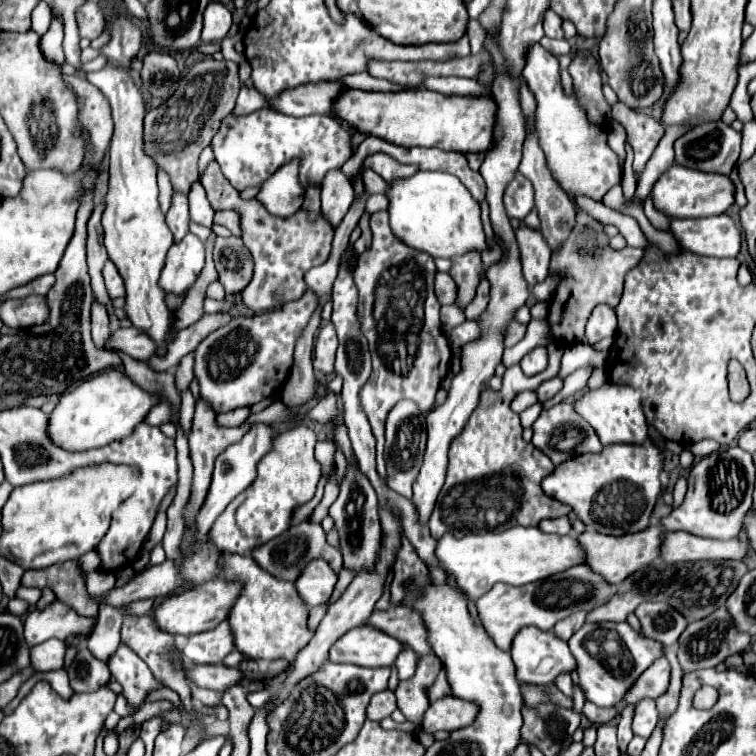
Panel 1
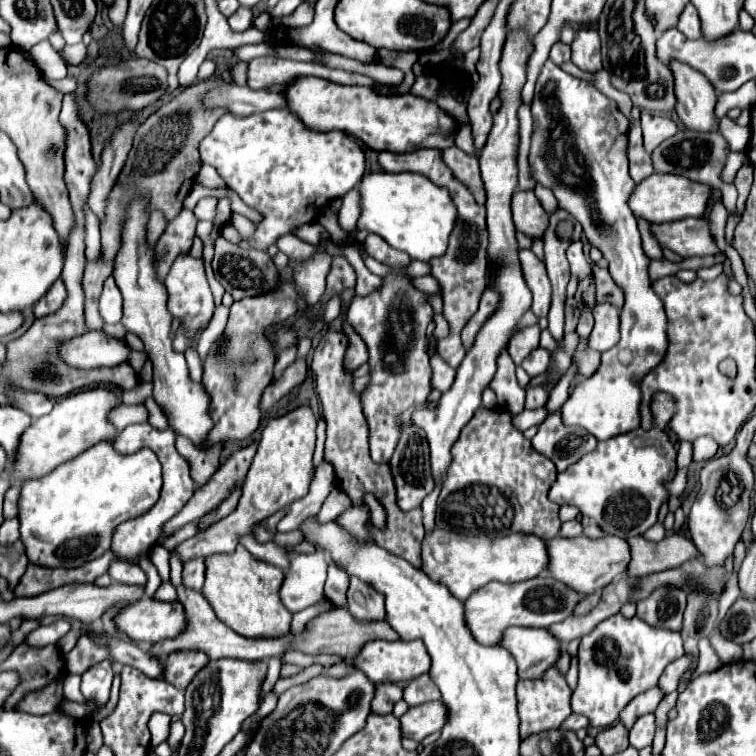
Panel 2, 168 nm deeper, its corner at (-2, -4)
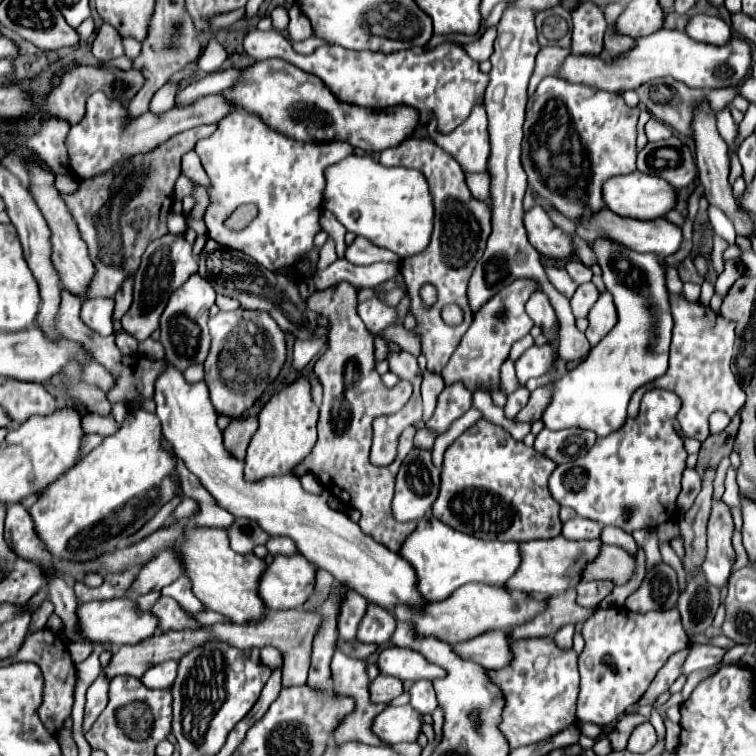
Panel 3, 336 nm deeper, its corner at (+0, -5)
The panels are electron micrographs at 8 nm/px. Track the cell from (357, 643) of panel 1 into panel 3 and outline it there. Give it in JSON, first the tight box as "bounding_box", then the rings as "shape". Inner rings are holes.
{"bounding_box":[378,646,444,680],"shape":[[[386,646],[378,656],[378,670],[380,674],[394,676],[398,680],[434,680],[444,676],[444,668],[428,662],[420,652],[412,648],[398,648]]]}

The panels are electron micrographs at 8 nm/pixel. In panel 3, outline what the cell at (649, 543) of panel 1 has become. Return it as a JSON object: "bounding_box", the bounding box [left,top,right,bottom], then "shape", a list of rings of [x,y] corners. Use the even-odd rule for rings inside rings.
{"bounding_box":[506,536,602,596],"shape":[[[564,536],[548,538],[548,540],[530,540],[520,544],[522,548],[522,564],[512,580],[506,582],[506,588],[520,592],[538,592],[542,596],[558,596],[562,592],[580,584],[584,568],[596,560],[600,552],[602,540],[566,540]]]}

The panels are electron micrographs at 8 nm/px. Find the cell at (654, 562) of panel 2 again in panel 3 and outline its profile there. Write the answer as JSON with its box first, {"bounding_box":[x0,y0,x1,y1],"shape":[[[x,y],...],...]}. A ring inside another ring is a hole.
{"bounding_box":[586,546,636,586],"shape":[[[602,546],[602,556],[590,564],[590,572],[586,572],[588,580],[610,580],[614,586],[626,584],[636,572],[636,556],[628,554],[620,546]]]}

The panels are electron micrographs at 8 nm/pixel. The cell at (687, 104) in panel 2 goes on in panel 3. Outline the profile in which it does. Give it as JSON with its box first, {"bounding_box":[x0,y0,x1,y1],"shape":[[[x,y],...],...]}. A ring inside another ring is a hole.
{"bounding_box":[692,96,754,236],"shape":[[[706,96],[694,104],[692,138],[694,138],[694,146],[696,146],[696,164],[698,164],[698,170],[700,170],[700,176],[698,178],[700,178],[700,182],[706,188],[706,194],[704,194],[706,200],[710,204],[714,204],[714,206],[720,206],[728,214],[728,218],[734,222],[734,228],[736,228],[738,234],[748,236],[748,232],[754,232],[754,228],[750,224],[748,214],[736,210],[736,204],[734,204],[734,198],[732,198],[732,188],[728,184],[728,172],[730,172],[728,156],[726,156],[728,146],[722,140],[722,136],[718,134],[718,128],[716,128],[716,112],[710,108],[710,102],[708,102]]]}

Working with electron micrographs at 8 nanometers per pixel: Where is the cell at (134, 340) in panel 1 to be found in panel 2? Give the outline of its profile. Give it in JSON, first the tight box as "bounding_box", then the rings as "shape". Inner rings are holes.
{"bounding_box":[58,331,130,369],"shape":[[[88,331],[76,339],[68,339],[68,343],[60,343],[58,355],[70,367],[96,369],[114,367],[116,363],[128,361],[130,347],[104,331]]]}

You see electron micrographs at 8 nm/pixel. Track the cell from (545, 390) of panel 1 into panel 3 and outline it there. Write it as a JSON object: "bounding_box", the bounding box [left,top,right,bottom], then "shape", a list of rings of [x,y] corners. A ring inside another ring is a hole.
{"bounding_box":[504,386,530,418],"shape":[[[520,386],[516,392],[508,394],[508,402],[506,402],[506,406],[504,406],[506,416],[508,416],[508,418],[514,418],[514,416],[528,404],[528,398],[530,398],[530,392],[528,392],[524,386]]]}

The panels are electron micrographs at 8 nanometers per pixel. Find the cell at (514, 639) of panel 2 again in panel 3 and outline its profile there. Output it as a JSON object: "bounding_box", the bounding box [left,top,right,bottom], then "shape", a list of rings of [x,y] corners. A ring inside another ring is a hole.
{"bounding_box":[454,632,514,670],"shape":[[[486,632],[486,636],[476,636],[474,640],[468,640],[466,644],[456,644],[454,650],[458,650],[458,654],[466,660],[472,660],[488,670],[500,670],[500,668],[506,668],[510,666],[510,662],[514,660],[514,654],[512,654],[512,648],[510,648],[512,640],[508,638],[508,632]]]}

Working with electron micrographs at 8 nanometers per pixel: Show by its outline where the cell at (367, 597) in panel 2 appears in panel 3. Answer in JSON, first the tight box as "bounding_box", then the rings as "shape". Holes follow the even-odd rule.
{"bounding_box":[356,604,394,646],"shape":[[[368,604],[366,614],[358,624],[356,638],[366,644],[374,642],[382,646],[382,644],[388,644],[392,632],[394,632],[394,618],[390,616],[390,612],[386,612],[384,608],[378,608],[376,604]]]}

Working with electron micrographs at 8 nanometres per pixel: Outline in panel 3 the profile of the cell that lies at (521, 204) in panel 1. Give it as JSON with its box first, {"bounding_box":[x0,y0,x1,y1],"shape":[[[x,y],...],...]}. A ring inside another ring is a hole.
{"bounding_box":[524,204,574,258],"shape":[[[538,204],[524,212],[524,226],[528,232],[528,240],[530,244],[544,256],[548,258],[570,258],[574,256],[574,248],[572,248],[572,238],[566,236],[562,230],[558,230],[552,220],[548,218],[548,214],[544,212],[544,208],[540,208]]]}

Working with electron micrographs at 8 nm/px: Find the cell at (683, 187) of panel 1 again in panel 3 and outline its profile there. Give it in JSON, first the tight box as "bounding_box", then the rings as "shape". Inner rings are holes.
{"bounding_box":[604,172,678,220],"shape":[[[632,172],[630,176],[616,176],[614,180],[608,180],[604,184],[604,200],[614,214],[630,216],[638,220],[656,220],[656,218],[664,218],[666,212],[674,210],[678,196],[676,190],[660,176]]]}

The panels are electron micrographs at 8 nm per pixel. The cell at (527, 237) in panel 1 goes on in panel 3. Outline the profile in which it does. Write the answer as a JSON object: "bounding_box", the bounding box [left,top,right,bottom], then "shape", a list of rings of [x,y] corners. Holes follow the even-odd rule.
{"bounding_box":[526,290,556,342],"shape":[[[542,290],[532,292],[532,296],[530,296],[528,304],[526,304],[526,312],[534,320],[534,324],[542,326],[544,336],[550,342],[552,336],[554,336],[554,330],[556,330],[556,314],[554,314],[554,308],[552,308],[548,296]]]}

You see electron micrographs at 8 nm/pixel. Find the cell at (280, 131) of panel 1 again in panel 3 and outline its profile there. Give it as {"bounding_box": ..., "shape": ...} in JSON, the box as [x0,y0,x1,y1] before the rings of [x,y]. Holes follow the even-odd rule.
{"bounding_box":[196,110,354,272],"shape":[[[234,110],[230,116],[222,118],[218,122],[218,128],[212,136],[198,140],[196,154],[202,160],[202,166],[212,182],[210,190],[210,206],[206,210],[204,222],[208,228],[208,236],[214,238],[220,244],[226,244],[234,250],[240,250],[248,256],[252,256],[256,262],[260,262],[266,268],[272,268],[274,272],[282,266],[294,266],[296,258],[302,256],[312,248],[312,240],[316,232],[320,232],[318,218],[322,214],[322,196],[326,190],[326,168],[344,160],[354,152],[354,148],[348,142],[300,142],[290,140],[288,136],[282,136],[280,132],[266,128],[262,120],[258,120],[256,114],[250,114],[246,110]],[[242,204],[256,204],[258,216],[240,232],[234,232],[224,226],[228,216]]]}

